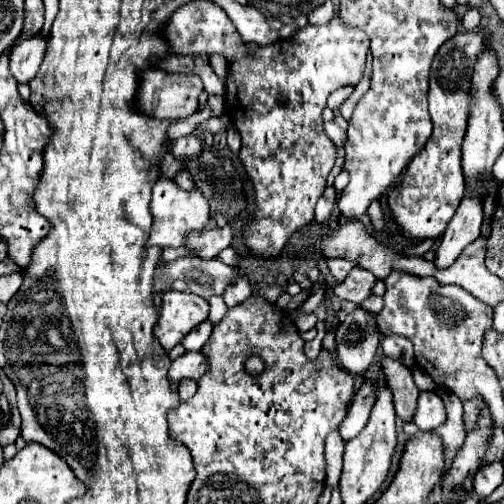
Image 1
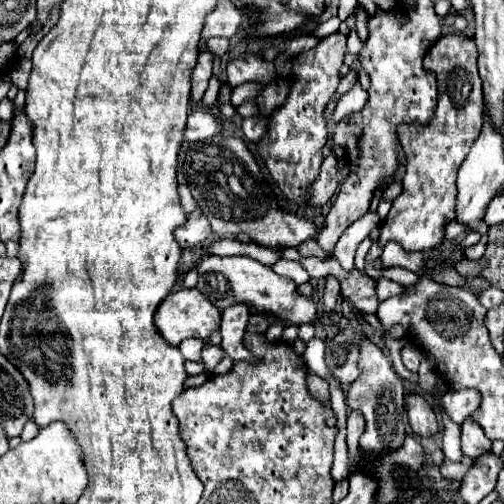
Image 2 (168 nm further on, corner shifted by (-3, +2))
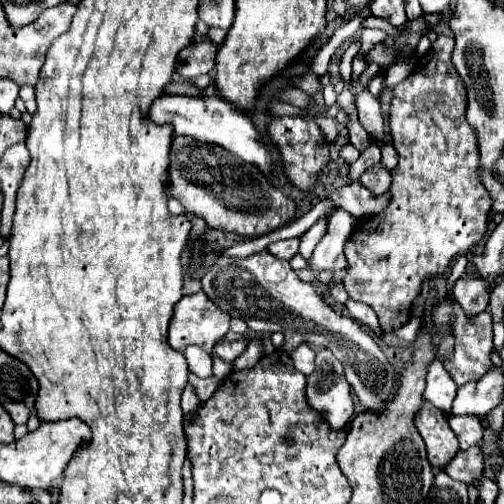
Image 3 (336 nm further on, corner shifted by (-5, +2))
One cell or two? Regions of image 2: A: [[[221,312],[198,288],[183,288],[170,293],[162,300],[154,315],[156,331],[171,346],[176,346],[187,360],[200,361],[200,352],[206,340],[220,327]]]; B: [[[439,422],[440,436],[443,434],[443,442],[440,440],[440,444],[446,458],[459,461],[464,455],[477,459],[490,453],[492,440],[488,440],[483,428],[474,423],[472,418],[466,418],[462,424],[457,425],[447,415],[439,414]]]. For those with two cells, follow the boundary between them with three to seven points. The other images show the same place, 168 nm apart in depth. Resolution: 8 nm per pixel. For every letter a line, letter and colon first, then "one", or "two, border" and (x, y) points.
A: two, border (205, 340), (203, 338), (186, 338), (178, 346)
B: two, border (460, 425), (459, 445), (462, 454)

